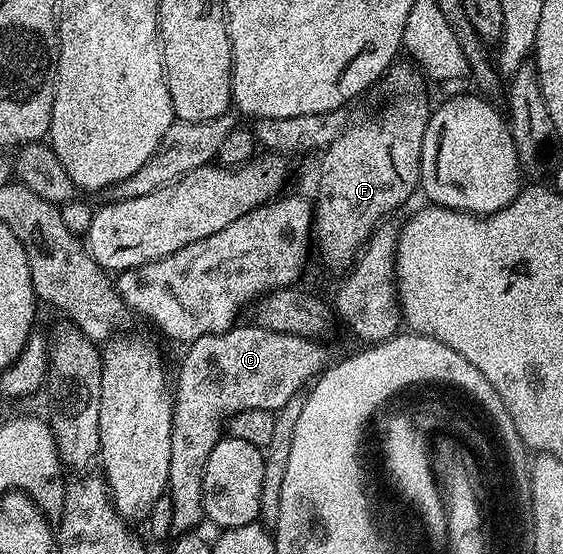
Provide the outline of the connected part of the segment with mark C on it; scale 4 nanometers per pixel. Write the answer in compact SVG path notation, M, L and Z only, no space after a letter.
M234 326L226 332L211 332L209 335L192 341L188 345L189 348L185 352L185 357L181 360L181 369L177 372L177 388L172 393L173 402L173 425L171 426L171 470L169 471L169 487L167 494L173 503L171 510L171 526L173 532L177 534L189 534L194 531L193 528L197 523L202 523L205 511L203 510L203 466L207 462L207 454L211 454L211 450L217 445L217 441L222 439L223 425L228 421L229 417L234 416L237 412L246 412L247 410L263 410L264 412L273 412L278 408L282 408L287 402L291 402L293 396L298 395L316 377L325 371L330 363L331 357L329 352L324 348L324 343L308 340L307 337L288 336L286 333L269 332L267 329L250 326L250 328L241 328L242 326Z

